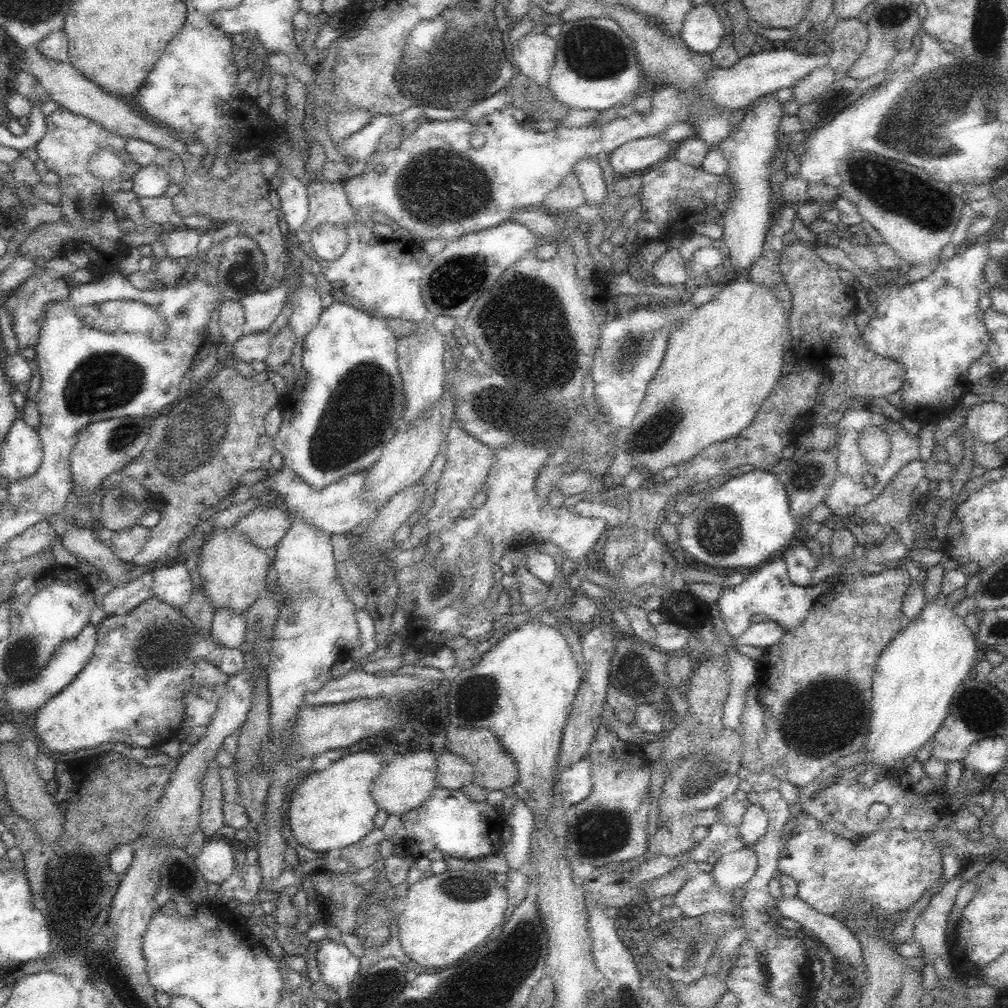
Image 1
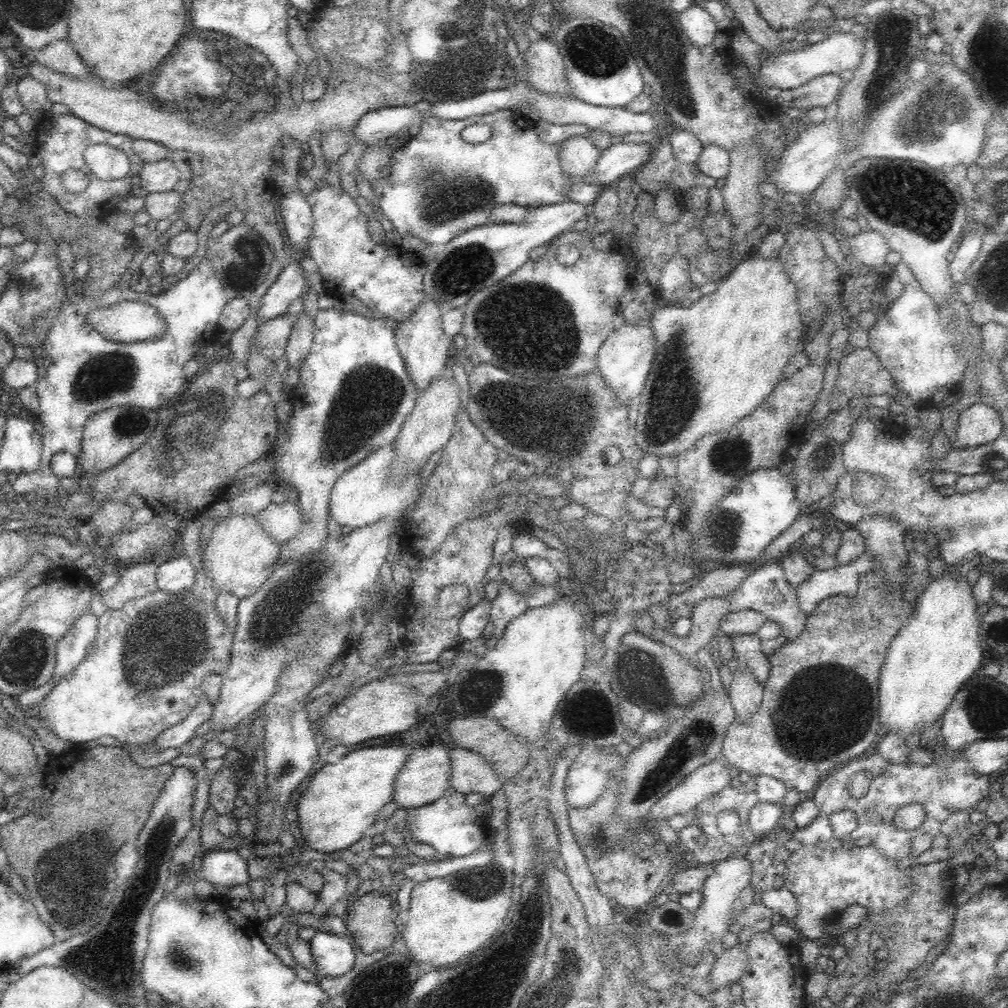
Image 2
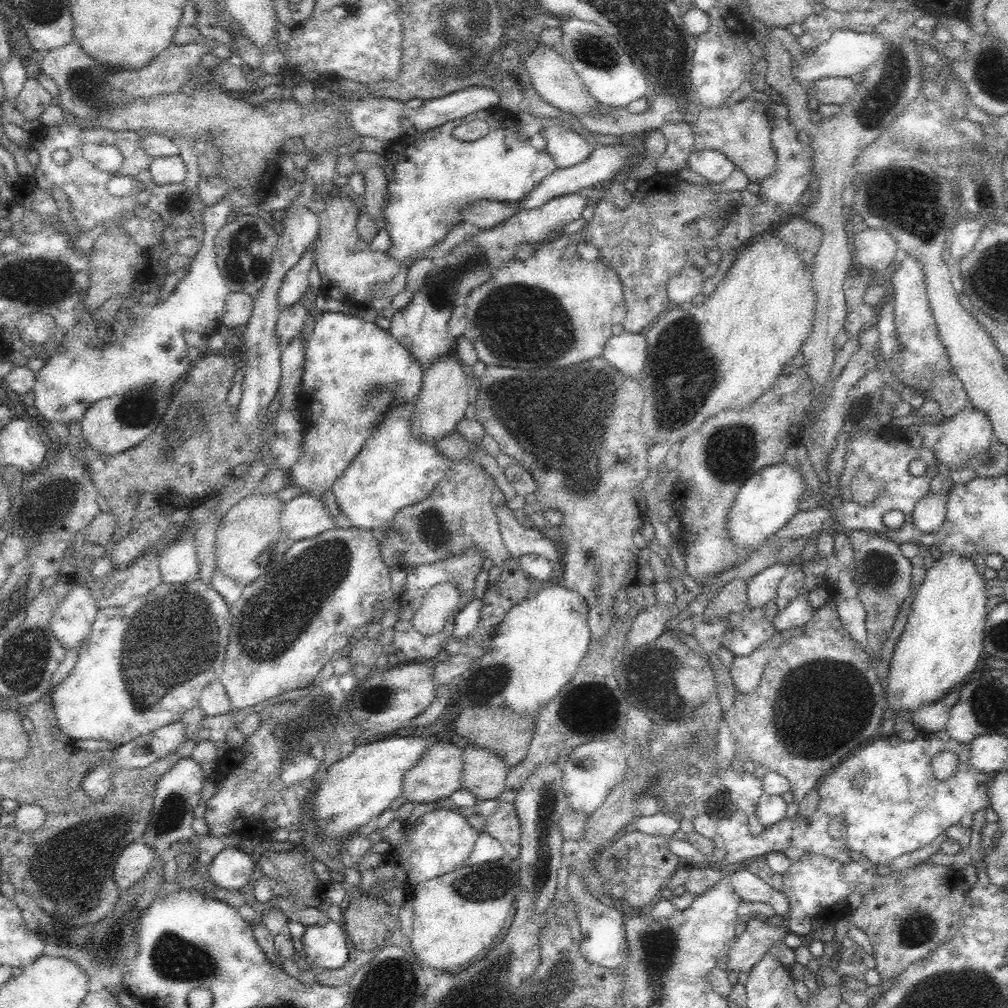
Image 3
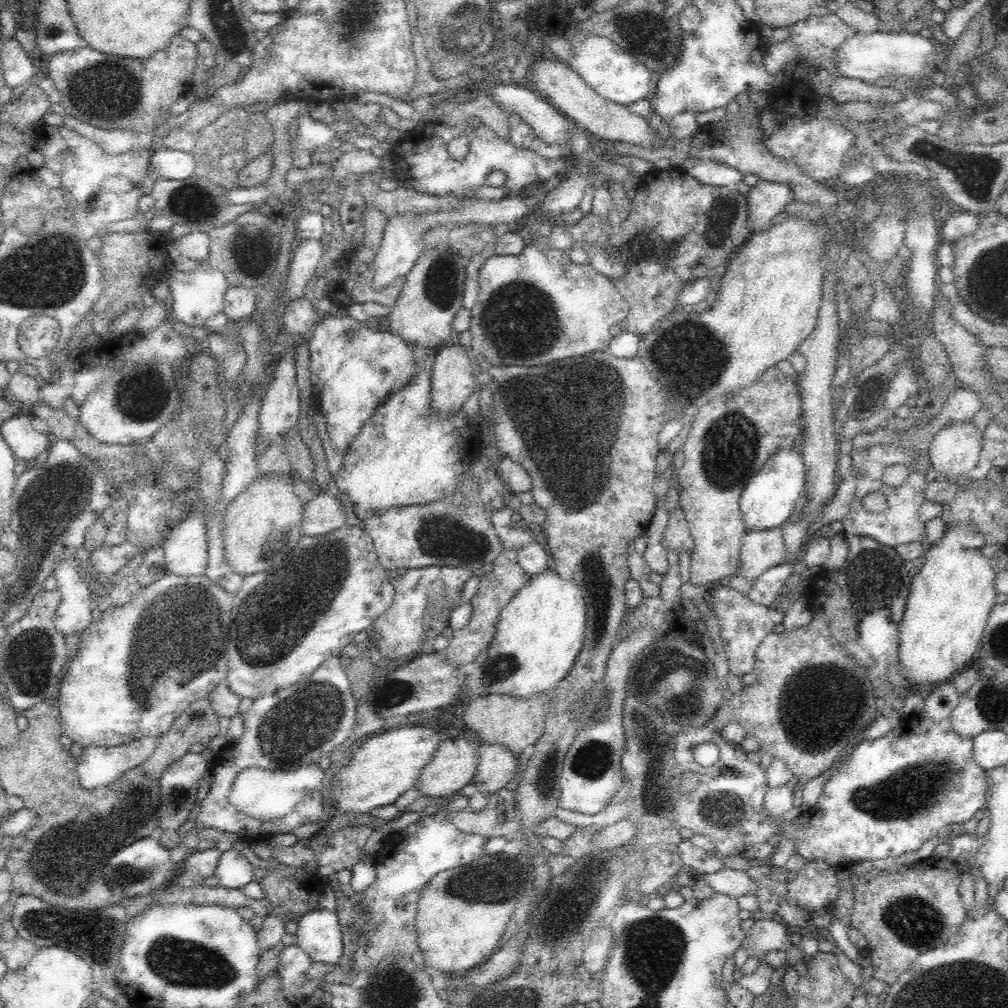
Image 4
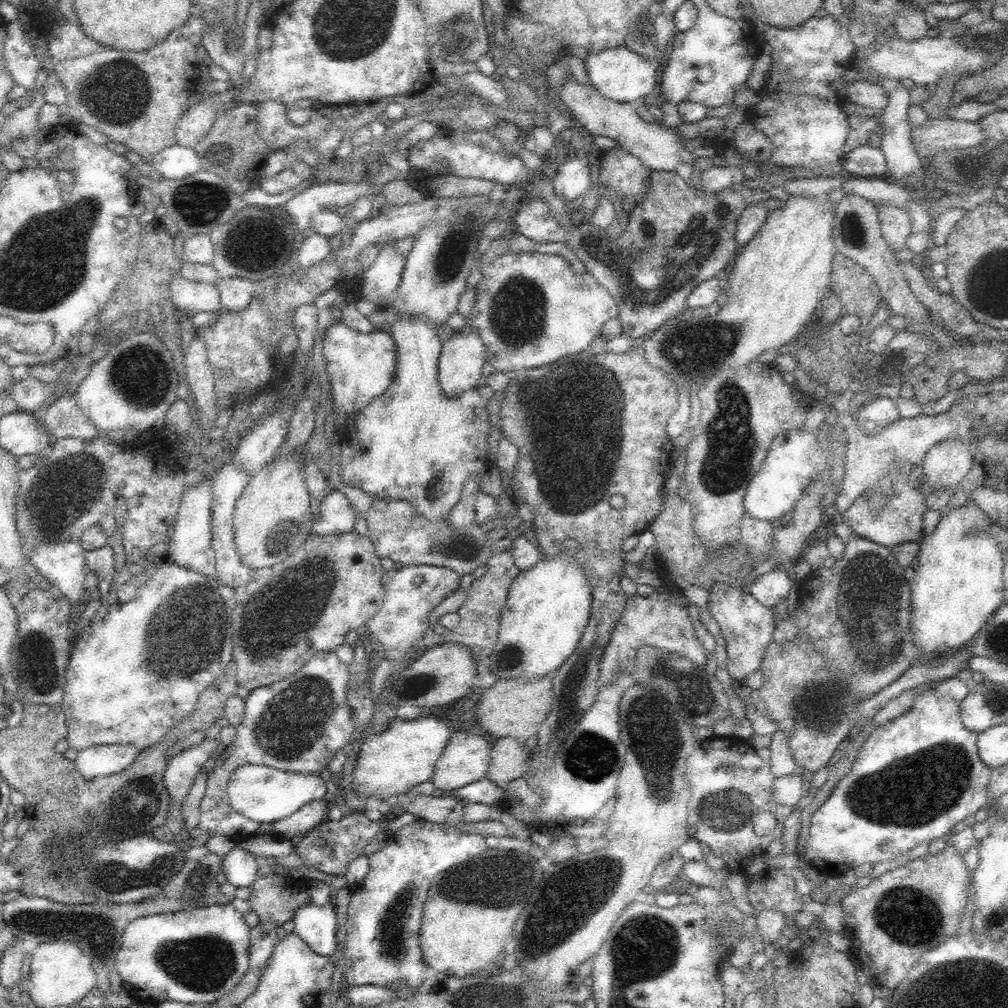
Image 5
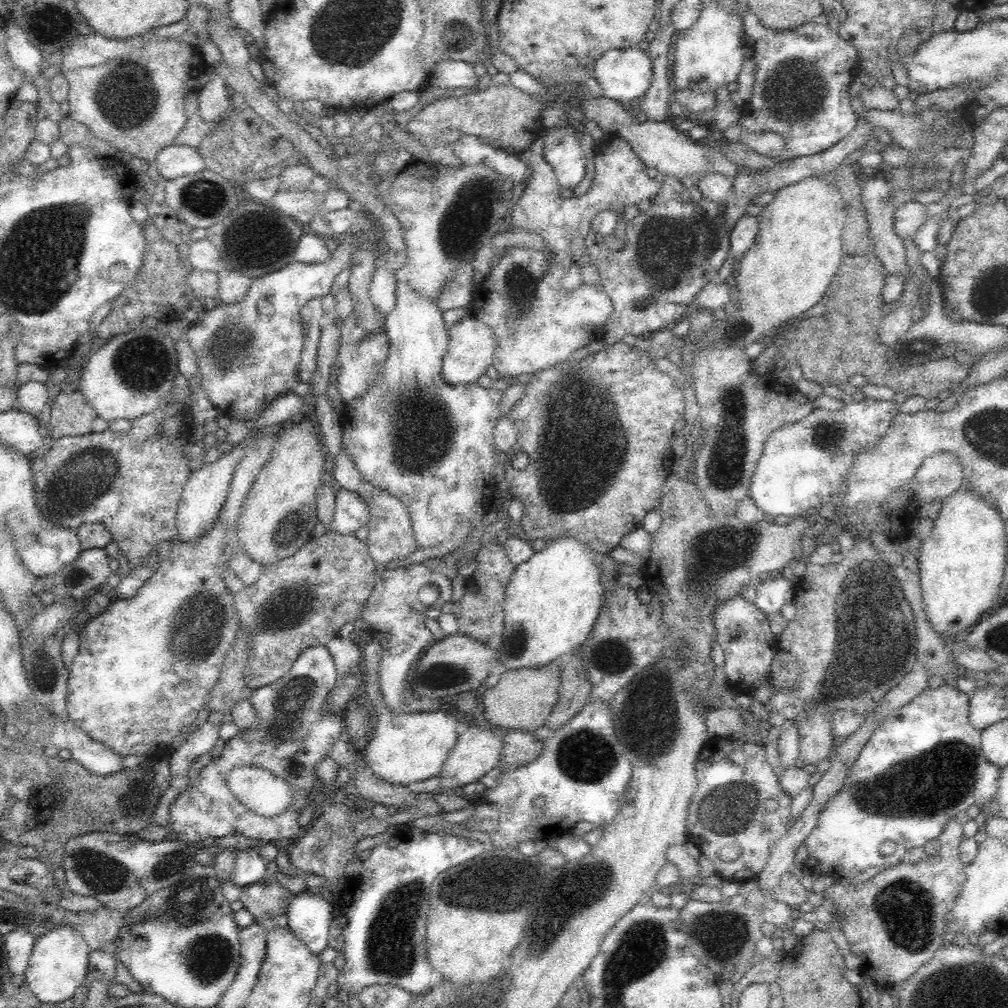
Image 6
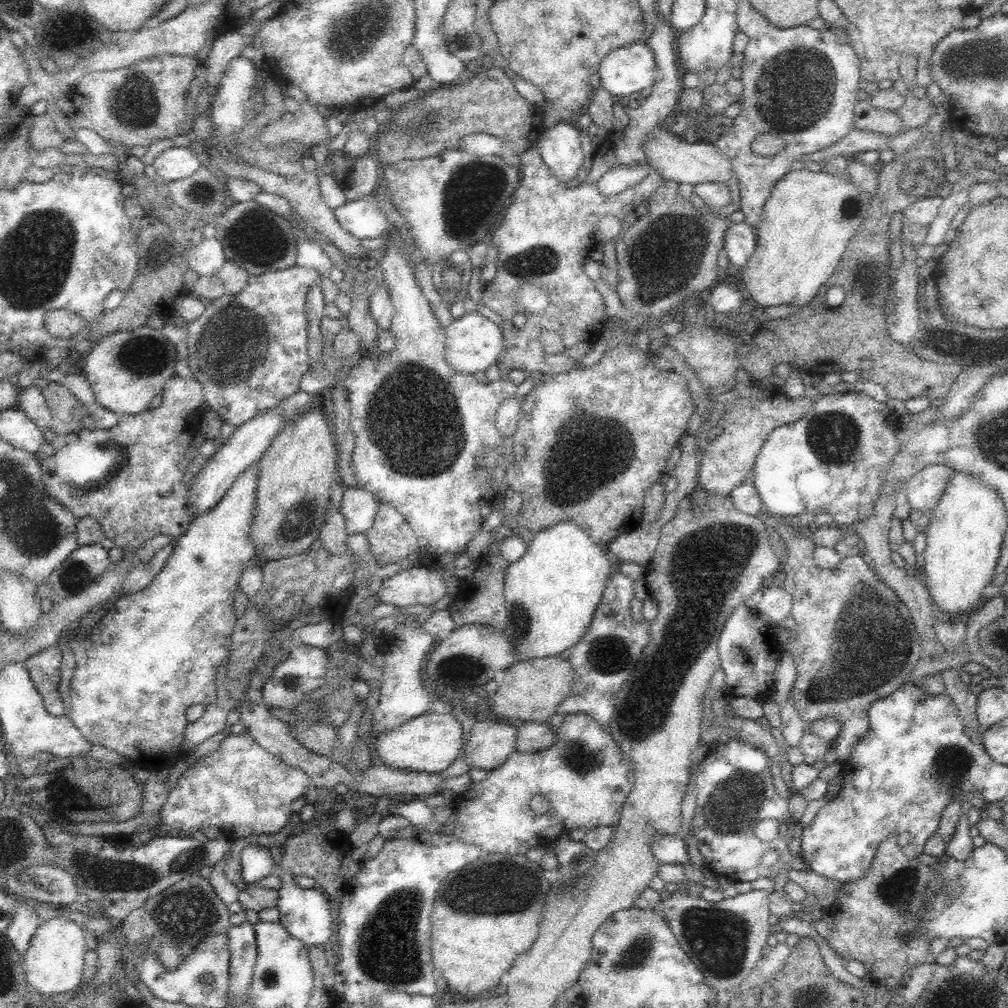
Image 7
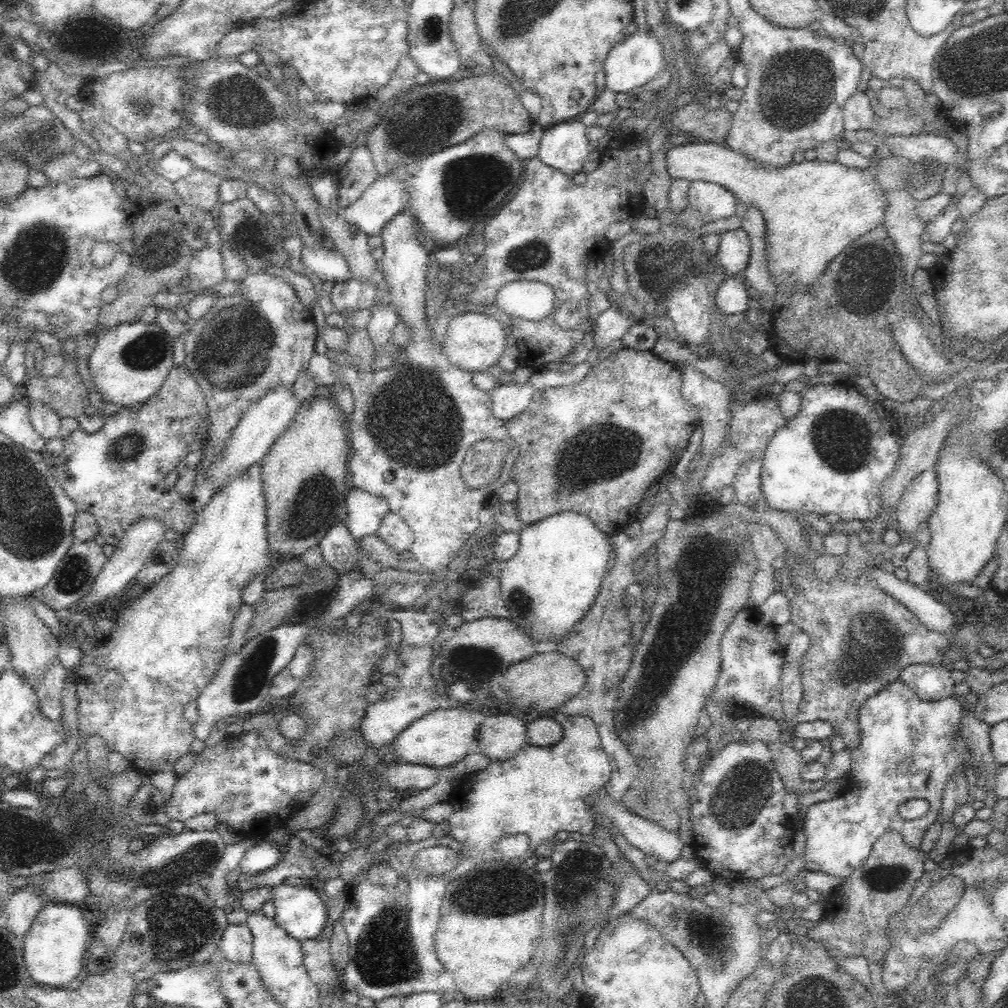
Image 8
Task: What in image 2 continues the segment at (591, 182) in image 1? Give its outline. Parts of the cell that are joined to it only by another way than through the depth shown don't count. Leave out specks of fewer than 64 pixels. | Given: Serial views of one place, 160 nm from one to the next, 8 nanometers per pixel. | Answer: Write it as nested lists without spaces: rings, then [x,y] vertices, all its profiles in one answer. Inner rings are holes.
[[[574,136],[560,143],[560,168],[571,177],[590,176],[598,158],[602,144],[592,143],[584,136]]]

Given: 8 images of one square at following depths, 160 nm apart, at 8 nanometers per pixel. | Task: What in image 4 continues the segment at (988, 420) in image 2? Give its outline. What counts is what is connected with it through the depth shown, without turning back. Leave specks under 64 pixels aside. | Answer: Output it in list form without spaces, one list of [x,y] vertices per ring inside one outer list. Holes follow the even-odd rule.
[[[973,421],[955,422],[937,431],[927,452],[934,476],[956,484],[978,464],[982,436]]]

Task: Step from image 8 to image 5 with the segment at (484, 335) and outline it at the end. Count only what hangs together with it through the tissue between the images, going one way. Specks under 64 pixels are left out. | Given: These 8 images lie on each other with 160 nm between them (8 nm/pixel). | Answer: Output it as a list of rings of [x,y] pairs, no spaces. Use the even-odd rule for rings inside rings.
[[[453,332],[444,340],[439,356],[439,384],[448,398],[459,398],[464,392],[478,387],[478,379],[482,376],[486,349],[483,340],[472,332]]]

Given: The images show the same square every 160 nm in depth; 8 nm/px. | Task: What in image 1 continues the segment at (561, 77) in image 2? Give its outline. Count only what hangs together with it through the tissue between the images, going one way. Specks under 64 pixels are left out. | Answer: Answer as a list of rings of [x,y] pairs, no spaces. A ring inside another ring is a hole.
[[[529,32],[513,48],[512,58],[519,73],[540,88],[547,89],[554,67],[557,42],[545,33]]]

